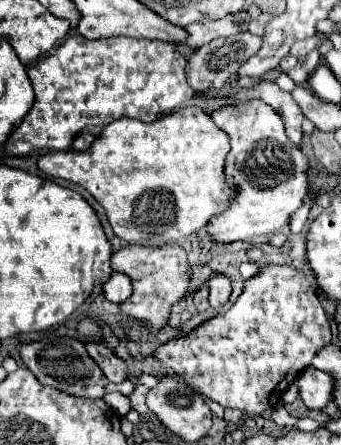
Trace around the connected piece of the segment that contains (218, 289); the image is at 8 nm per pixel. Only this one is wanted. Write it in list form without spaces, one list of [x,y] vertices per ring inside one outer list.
[[[214,274],[208,280],[208,288],[210,288],[210,306],[212,308],[222,308],[228,298],[230,298],[230,278],[226,274]]]

